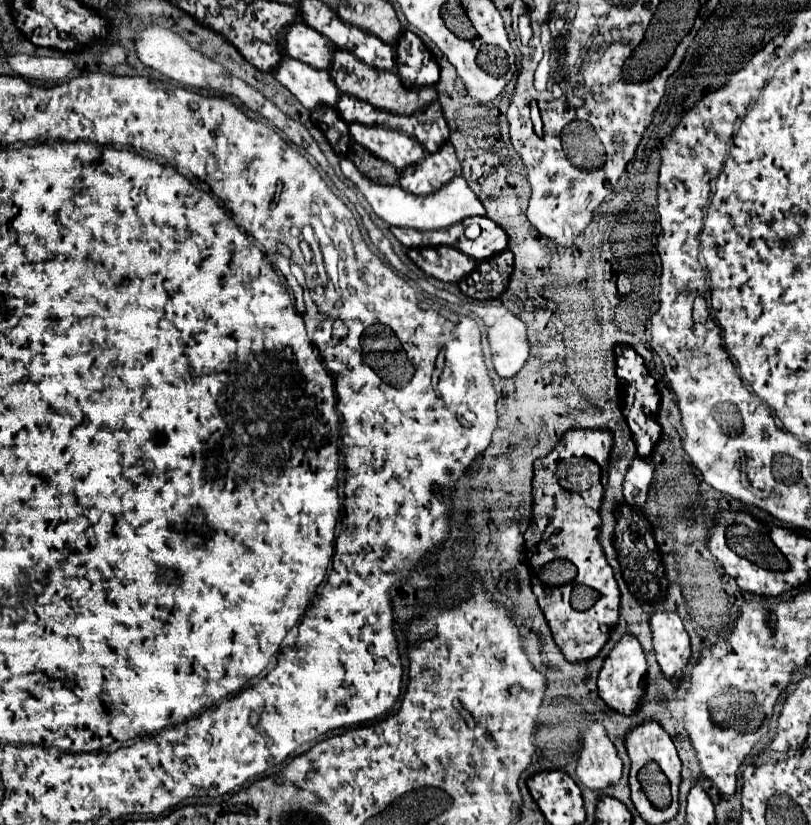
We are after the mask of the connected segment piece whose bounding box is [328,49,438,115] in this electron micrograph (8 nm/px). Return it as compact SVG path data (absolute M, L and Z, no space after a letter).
M334 49L328 73L332 75L332 81L336 83L340 93L354 95L354 97L378 107L378 109L392 111L392 113L398 113L398 115L412 115L416 111L422 111L426 105L430 105L438 97L436 87L408 89L408 87L402 85L398 73L394 73L394 71L376 71L374 67L368 67L366 63L360 63L360 59L356 59L352 53L340 51L340 49Z

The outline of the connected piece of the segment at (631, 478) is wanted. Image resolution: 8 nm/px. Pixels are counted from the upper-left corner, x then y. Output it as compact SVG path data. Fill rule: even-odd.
M636 455L624 475L622 491L626 503L632 503L632 507L644 507L652 475L654 475L654 463L650 459L640 459Z

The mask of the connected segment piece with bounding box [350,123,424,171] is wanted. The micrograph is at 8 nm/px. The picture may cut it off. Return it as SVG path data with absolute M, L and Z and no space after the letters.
M352 123L350 137L362 147L368 147L372 155L392 163L398 171L402 171L410 163L418 163L420 159L424 159L424 147L414 137L388 127Z

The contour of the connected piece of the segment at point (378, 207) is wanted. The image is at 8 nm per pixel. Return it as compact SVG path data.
M342 157L340 161L342 173L360 189L360 193L366 197L366 201L370 203L370 207L374 209L374 213L388 225L396 225L396 227L412 227L412 229L420 229L420 231L432 231L432 229L444 229L450 227L454 223L464 221L466 217L474 217L474 215L486 215L486 209L482 207L482 203L478 201L478 197L474 195L474 191L468 187L466 179L462 175L450 179L442 189L438 189L436 193L430 195L412 195L408 191L404 191L400 187L400 183L396 185L382 185L376 183L372 179L364 179L364 175L360 175L360 169L352 163L352 159Z

